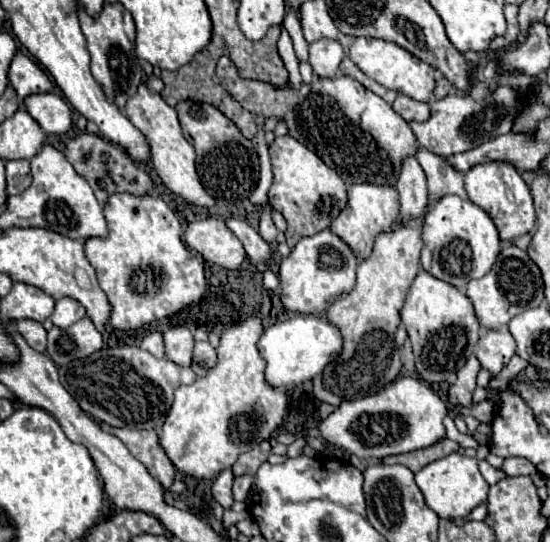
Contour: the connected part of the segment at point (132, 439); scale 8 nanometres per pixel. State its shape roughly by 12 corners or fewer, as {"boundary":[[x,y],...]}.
{"boundary":[[100,428],[118,436],[168,490],[176,468],[158,446],[156,430]]}

